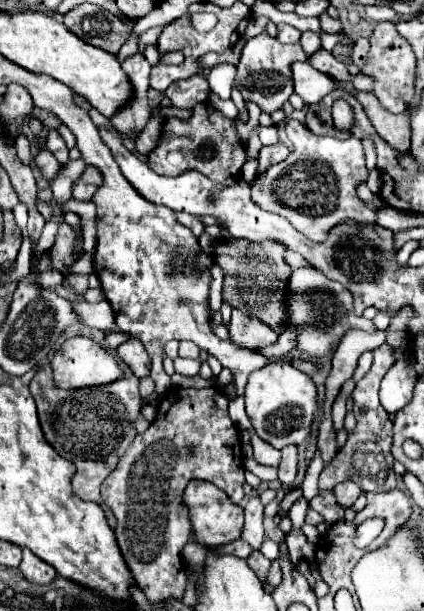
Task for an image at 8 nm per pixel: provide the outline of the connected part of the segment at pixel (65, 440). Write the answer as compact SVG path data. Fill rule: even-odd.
M44 366L42 370L36 372L30 384L30 392L34 396L40 426L44 430L48 444L58 454L62 454L66 460L74 462L74 466L78 468L72 478L74 494L86 502L96 502L104 510L108 524L114 528L116 518L112 510L102 502L100 486L104 478L116 468L120 456L126 452L126 448L136 436L134 420L142 408L142 398L138 392L138 378L130 376L114 384L70 392L70 390L58 390L54 386L50 366Z

